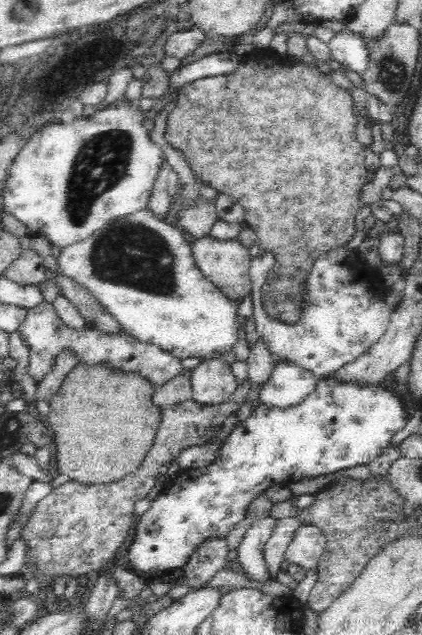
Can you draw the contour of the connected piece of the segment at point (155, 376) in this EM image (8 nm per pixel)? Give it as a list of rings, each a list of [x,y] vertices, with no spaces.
[[[44,300],[39,302],[37,306],[27,310],[25,320],[23,320],[23,322],[17,327],[16,331],[19,332],[23,343],[29,350],[28,372],[34,377],[36,382],[40,381],[43,376],[49,372],[49,368],[51,368],[51,364],[53,364],[55,357],[61,352],[61,350],[63,350],[63,348],[68,348],[75,354],[78,354],[82,362],[93,364],[93,362],[101,362],[101,360],[104,360],[113,368],[122,368],[129,372],[138,372],[145,378],[148,378],[155,389],[163,386],[167,380],[177,376],[177,374],[183,373],[185,370],[181,366],[181,359],[179,357],[173,356],[170,352],[165,352],[165,350],[161,350],[161,348],[154,344],[141,342],[132,336],[117,335],[115,337],[113,335],[103,334],[101,331],[94,328],[85,329],[84,331],[75,331],[68,326],[65,326],[65,323],[59,318],[52,303],[48,303]]]

